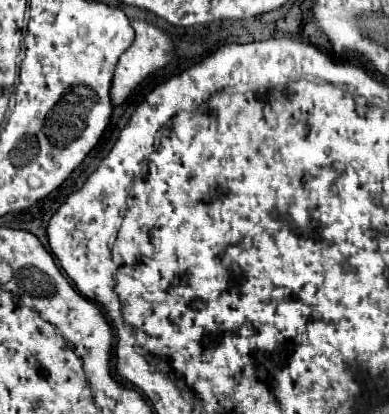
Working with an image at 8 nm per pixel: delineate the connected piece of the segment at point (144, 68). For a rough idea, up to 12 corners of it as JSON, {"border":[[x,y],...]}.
{"border":[[133,21],[121,55],[111,97],[121,105],[153,71],[171,61],[171,39]]}

